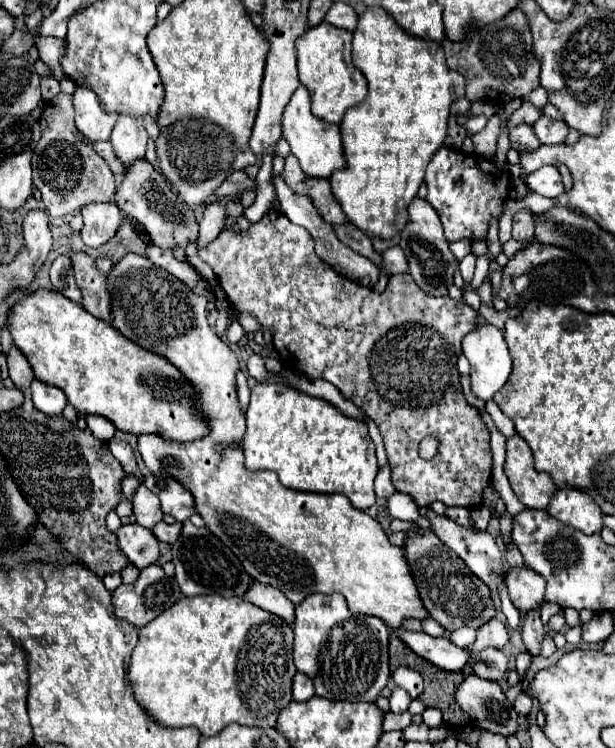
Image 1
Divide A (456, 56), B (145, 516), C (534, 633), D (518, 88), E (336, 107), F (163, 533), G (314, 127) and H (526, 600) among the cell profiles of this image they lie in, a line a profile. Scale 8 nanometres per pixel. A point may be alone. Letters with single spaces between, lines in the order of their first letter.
A D
B
C
E
F
G
H

